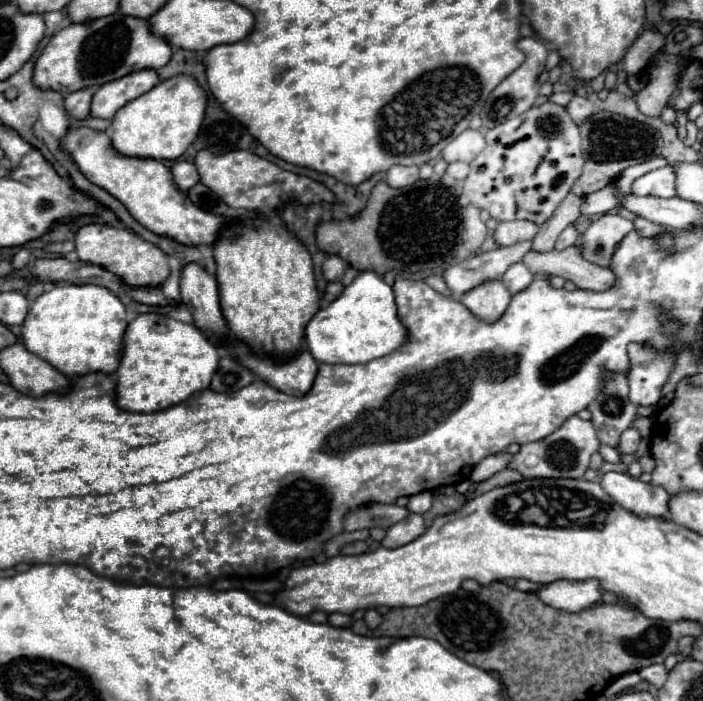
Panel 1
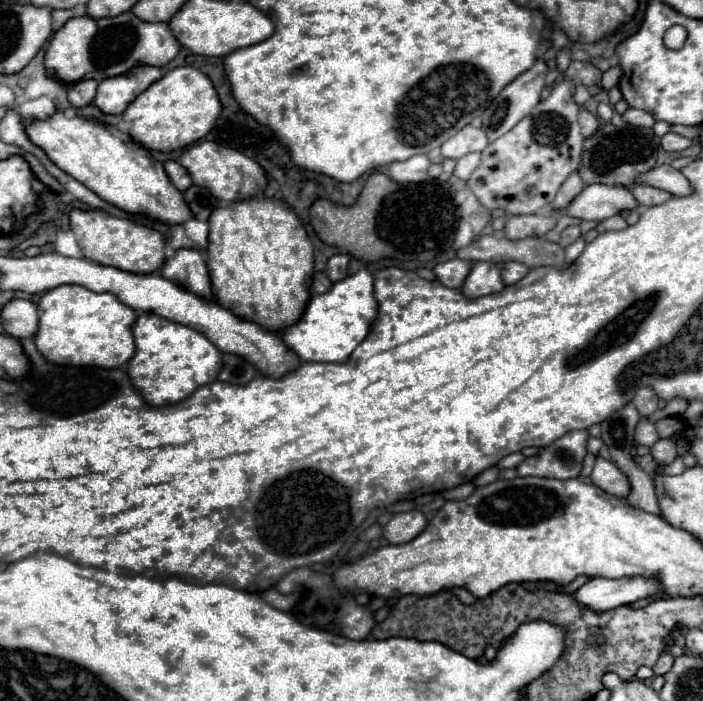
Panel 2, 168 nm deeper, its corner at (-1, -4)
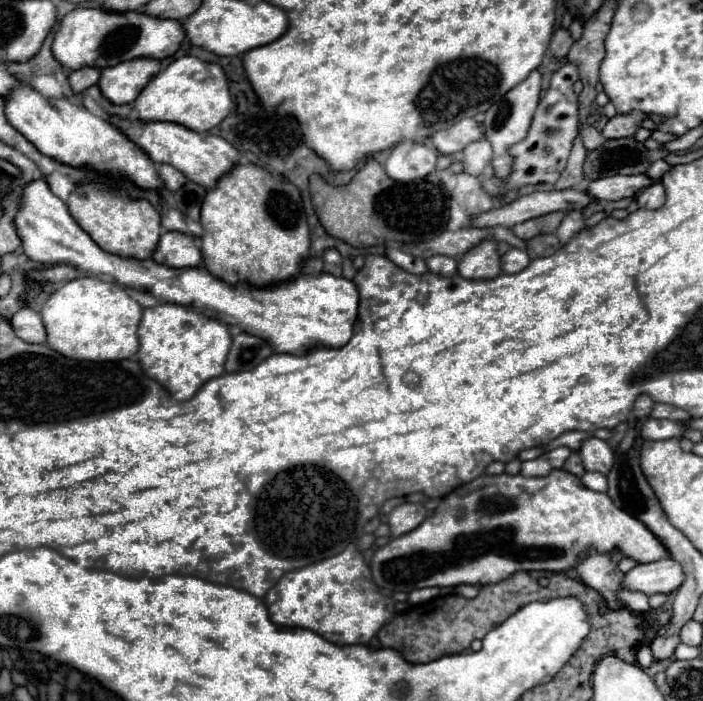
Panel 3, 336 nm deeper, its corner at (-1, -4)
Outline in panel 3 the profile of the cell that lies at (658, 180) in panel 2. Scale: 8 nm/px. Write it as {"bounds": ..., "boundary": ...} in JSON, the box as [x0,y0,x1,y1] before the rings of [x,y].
{"bounds":[589,173,657,201],"boundary":[[[641,173],[641,175],[611,175],[611,177],[603,177],[591,183],[589,193],[595,199],[607,199],[607,201],[617,201],[623,197],[635,197],[637,191],[649,187],[657,183],[655,179],[651,179],[649,175]]]}

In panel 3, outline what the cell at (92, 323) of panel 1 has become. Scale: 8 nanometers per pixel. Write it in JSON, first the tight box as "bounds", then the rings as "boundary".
{"bounds":[41,277,141,361],"boundary":[[[77,277],[61,285],[41,309],[47,345],[63,357],[77,361],[123,361],[137,353],[137,325],[141,307],[123,285],[95,277]]]}

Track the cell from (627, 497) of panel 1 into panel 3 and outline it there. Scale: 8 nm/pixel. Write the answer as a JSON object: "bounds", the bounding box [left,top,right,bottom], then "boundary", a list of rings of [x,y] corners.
{"bounds":[581,437,615,475],"boundary":[[[589,437],[583,445],[581,445],[581,459],[587,471],[597,471],[601,475],[609,475],[609,469],[613,467],[615,455],[611,451],[611,447],[595,437]]]}

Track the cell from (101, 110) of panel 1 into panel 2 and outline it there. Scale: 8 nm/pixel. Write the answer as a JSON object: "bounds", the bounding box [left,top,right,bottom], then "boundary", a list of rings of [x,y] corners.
{"bounds":[93,65,161,115],"boundary":[[[137,65],[133,69],[141,69],[141,71],[107,77],[99,83],[93,103],[103,113],[121,115],[139,93],[143,93],[153,81],[157,81],[161,77],[159,67],[153,67],[153,65]]]}

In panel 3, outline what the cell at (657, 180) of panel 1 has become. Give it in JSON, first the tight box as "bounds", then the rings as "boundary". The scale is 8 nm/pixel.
{"bounds":[635,183,665,209],"boundary":[[[655,183],[647,189],[643,189],[637,197],[635,197],[637,205],[643,209],[659,209],[665,203],[665,189],[661,183]]]}

